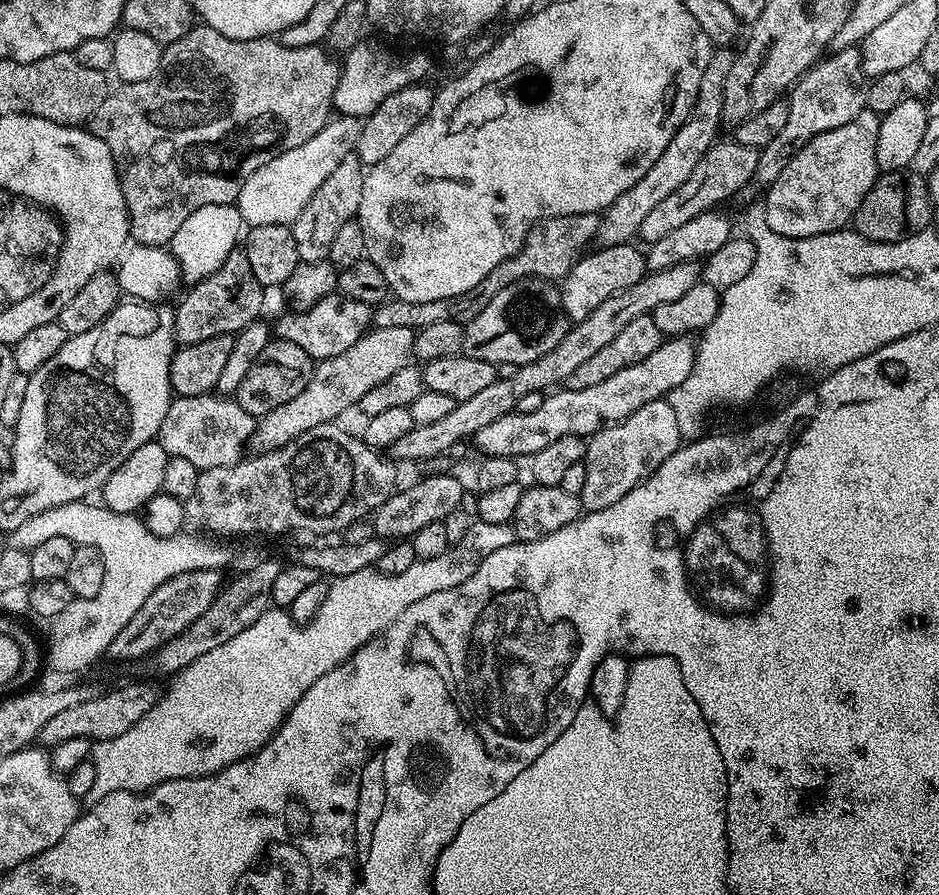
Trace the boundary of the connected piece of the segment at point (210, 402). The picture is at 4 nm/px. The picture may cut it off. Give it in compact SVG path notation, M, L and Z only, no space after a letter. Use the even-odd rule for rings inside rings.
M219 394L176 396L172 405L168 407L168 413L158 433L158 439L160 445L168 451L169 457L186 458L199 470L212 467L229 468L232 464L239 464L245 455L244 447L249 447L257 423L257 417L251 416L242 405L236 403L235 399L225 398Z

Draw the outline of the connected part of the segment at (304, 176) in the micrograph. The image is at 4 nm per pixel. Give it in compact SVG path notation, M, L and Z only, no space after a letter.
M341 115L339 118L332 118L320 133L304 145L278 154L261 169L255 170L242 186L238 201L245 225L252 227L253 224L259 230L268 230L273 226L288 226L296 221L307 203L314 198L322 182L336 168L337 161L351 148L361 125L361 121L354 116Z

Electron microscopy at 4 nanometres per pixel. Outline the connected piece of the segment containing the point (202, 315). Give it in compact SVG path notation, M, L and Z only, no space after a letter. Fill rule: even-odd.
M229 255L227 262L205 280L195 281L184 297L179 297L180 305L175 305L176 343L197 344L215 336L239 334L248 324L253 324L264 308L266 289L252 269L251 255Z

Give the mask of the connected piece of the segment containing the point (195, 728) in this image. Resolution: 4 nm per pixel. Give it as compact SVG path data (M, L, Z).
M416 558L412 562L396 574L384 574L378 572L379 569L371 567L333 581L318 613L302 627L294 622L289 611L271 607L248 628L243 627L234 639L191 662L173 677L168 692L165 695L163 693L155 706L130 730L126 730L126 734L113 740L101 740L93 745L90 755L91 763L94 762L92 798L95 801L101 800L111 792L147 792L156 784L167 780L211 776L228 768L234 761L255 755L261 746L276 735L277 729L284 724L289 711L301 700L306 690L326 674L324 670L282 670L282 649L288 650L289 642L294 644L294 640L306 640L312 632L340 634L340 630L352 630L352 622L364 622L364 614L379 614L384 620L396 619L414 602L421 601L438 590L456 586L456 578L446 580L444 560Z

